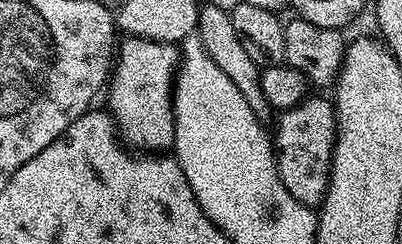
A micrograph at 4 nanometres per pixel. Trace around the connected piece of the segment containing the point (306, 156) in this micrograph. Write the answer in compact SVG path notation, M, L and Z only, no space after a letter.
M309 95L293 109L283 110L275 121L276 166L280 168L280 178L286 191L290 191L298 203L319 206L328 190L328 174L332 172L332 155L336 152L335 104L329 98L327 101L324 97Z

